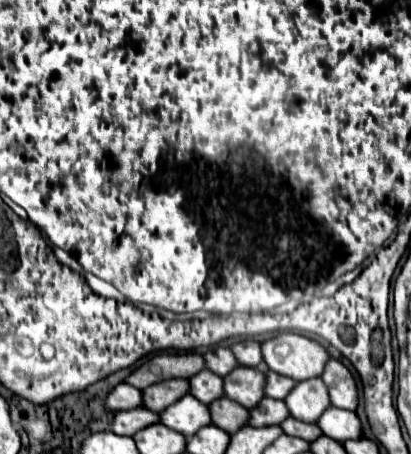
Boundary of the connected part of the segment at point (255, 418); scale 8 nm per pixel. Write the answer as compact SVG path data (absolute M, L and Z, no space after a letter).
M264 397L256 407L250 409L248 425L252 427L264 427L264 425L280 425L288 417L288 409L284 401Z

